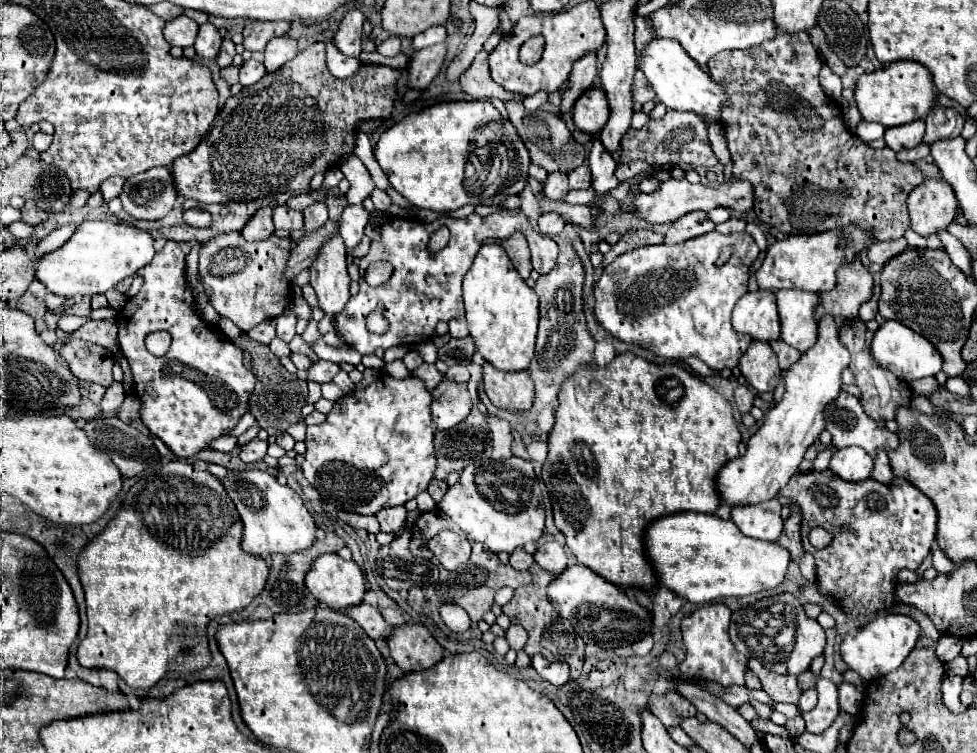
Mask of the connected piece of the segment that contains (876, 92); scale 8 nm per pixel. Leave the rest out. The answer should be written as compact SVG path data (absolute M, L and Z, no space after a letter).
M889 64L871 74L861 74L855 86L855 104L865 122L879 122L885 128L901 126L925 118L935 104L935 88L931 88L931 74L921 64Z

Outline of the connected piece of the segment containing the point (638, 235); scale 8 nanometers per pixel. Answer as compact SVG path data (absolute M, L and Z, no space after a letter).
M631 230L627 234L621 236L621 240L611 246L611 250L605 254L603 258L603 266L611 264L619 254L625 254L627 250L633 250L633 248L641 248L641 246L649 246L649 244L661 244L663 242L663 236L659 232L653 232L653 230Z

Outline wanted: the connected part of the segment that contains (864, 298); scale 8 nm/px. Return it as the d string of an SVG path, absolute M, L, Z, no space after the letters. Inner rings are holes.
M855 260L855 264L847 264L847 268L839 272L839 286L821 294L821 304L815 310L815 318L819 322L829 314L835 320L855 320L855 316L859 316L859 306L869 302L871 294L873 276L861 260Z

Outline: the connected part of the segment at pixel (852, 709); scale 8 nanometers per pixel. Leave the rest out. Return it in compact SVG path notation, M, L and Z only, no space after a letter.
M843 682L841 686L838 686L838 693L839 710L843 714L853 716L853 714L857 714L863 708L863 694L853 684Z

